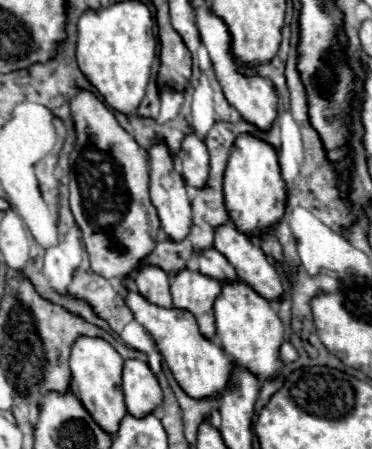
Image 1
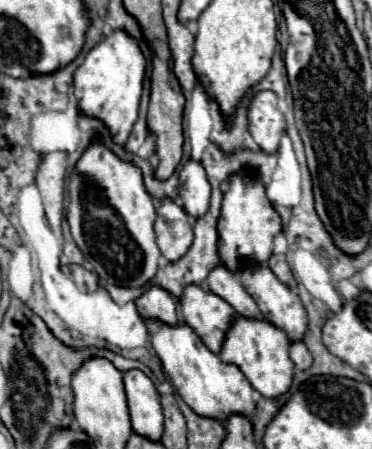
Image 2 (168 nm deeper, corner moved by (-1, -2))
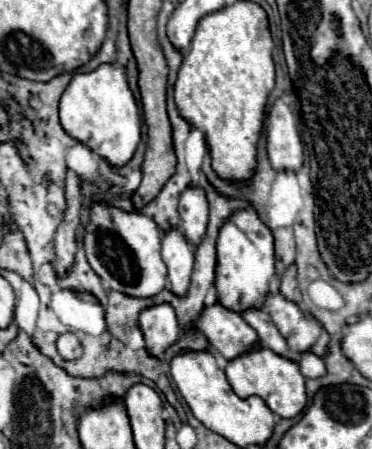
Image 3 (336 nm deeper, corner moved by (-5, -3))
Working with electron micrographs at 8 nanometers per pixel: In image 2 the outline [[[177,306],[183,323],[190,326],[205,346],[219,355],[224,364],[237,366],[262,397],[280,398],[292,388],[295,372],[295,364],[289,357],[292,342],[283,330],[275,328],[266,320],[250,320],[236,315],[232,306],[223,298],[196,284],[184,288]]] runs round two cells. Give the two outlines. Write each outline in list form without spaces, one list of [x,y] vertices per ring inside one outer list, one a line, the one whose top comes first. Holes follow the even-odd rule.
[[[196,284],[184,288],[177,300],[180,318],[199,336],[205,346],[219,355],[236,312],[223,298]]]
[[[236,315],[235,322],[223,341],[219,358],[224,364],[237,366],[262,397],[280,398],[292,388],[295,364],[289,357],[291,344],[291,340],[283,330],[275,328],[266,320],[250,320]]]

